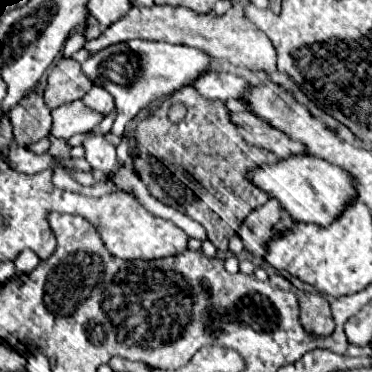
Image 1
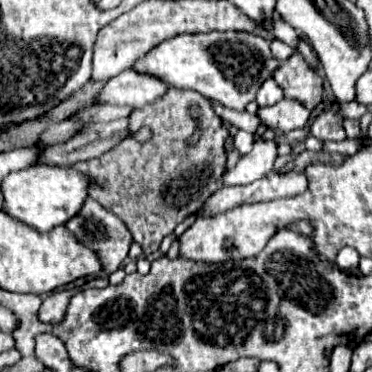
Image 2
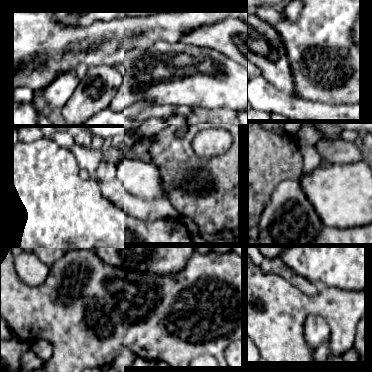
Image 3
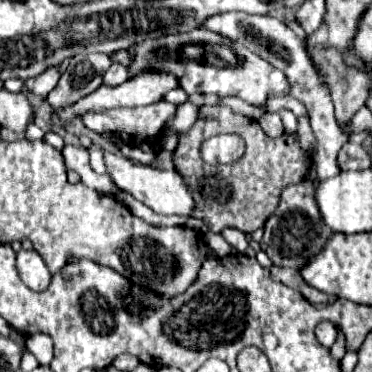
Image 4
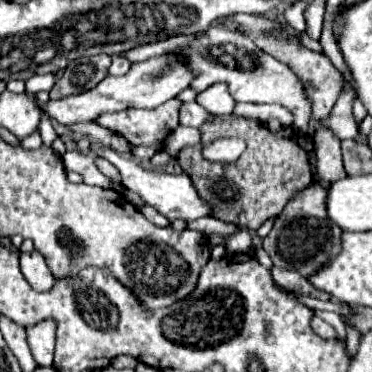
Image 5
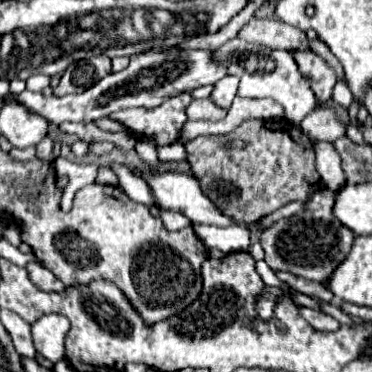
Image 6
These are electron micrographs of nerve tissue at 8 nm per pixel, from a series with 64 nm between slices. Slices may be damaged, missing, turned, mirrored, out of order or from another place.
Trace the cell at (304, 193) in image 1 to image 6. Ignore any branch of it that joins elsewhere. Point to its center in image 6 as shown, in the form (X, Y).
(365, 209)

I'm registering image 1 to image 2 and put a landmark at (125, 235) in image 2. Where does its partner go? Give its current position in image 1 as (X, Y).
(252, 230)

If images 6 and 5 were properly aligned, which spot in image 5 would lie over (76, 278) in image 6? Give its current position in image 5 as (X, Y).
(73, 275)

